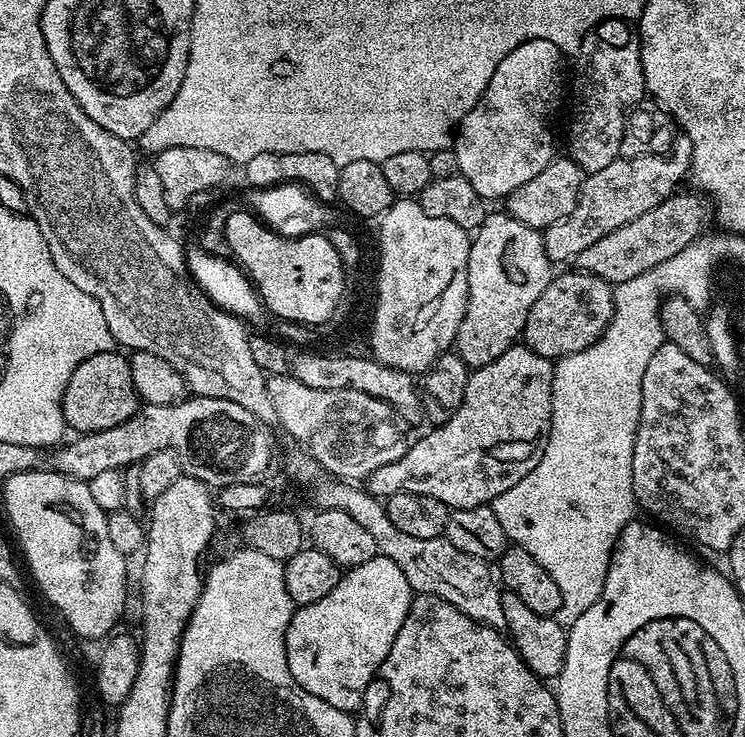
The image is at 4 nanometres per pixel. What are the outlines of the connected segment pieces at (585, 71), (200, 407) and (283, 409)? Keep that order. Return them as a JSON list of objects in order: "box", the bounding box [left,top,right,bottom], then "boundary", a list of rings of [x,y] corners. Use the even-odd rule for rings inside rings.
[{"box":[567,20,645,174],"boundary":[[[603,20],[597,28],[586,34],[579,52],[574,57],[576,69],[570,72],[570,104],[572,121],[568,124],[567,159],[572,160],[586,174],[605,169],[620,158],[620,143],[631,112],[645,99],[644,71],[637,29],[627,20]]]},{"box":[50,394,276,490],"boundary":[[[192,394],[176,404],[144,404],[126,422],[110,426],[110,430],[85,432],[72,438],[76,440],[61,443],[58,452],[51,453],[50,468],[87,482],[105,470],[131,469],[150,454],[166,450],[176,454],[183,475],[198,478],[209,488],[219,490],[234,482],[257,482],[264,478],[276,448],[272,431],[269,425],[254,418],[250,410],[238,406],[238,402]]]},{"box":[267,374,406,482],"boundary":[[[291,374],[286,376],[268,376],[267,382],[270,402],[274,406],[274,414],[276,415],[276,424],[279,425],[279,427],[284,427],[294,439],[301,440],[301,442],[304,443],[301,445],[306,446],[307,451],[311,452],[312,456],[319,462],[319,464],[321,464],[321,466],[323,466],[325,472],[337,478],[343,478],[349,482],[360,482],[363,481],[371,472],[378,470],[378,466],[386,466],[386,462],[394,462],[400,455],[403,454],[406,447],[406,439],[404,440],[403,434],[400,433],[401,425],[398,423],[392,407],[386,402],[382,402],[378,398],[374,398],[362,390],[354,390],[353,388],[318,390],[314,386],[306,386],[306,382],[298,382],[298,378]]]}]

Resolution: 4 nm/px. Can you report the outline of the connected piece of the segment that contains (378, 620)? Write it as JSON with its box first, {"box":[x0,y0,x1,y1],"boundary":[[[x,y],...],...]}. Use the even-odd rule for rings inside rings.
{"box":[284,554,413,713],"boundary":[[[377,554],[370,562],[347,569],[326,598],[299,605],[292,613],[284,649],[294,682],[314,698],[322,698],[322,702],[330,702],[330,706],[343,712],[355,713],[372,679],[377,679],[386,654],[390,654],[402,622],[406,622],[413,595],[406,574],[385,556]]]}

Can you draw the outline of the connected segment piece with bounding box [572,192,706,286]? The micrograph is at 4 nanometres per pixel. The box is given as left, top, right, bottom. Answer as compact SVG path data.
M676 192L652 210L602 236L573 259L575 269L596 275L615 286L629 281L630 278L636 278L638 274L672 258L705 229L705 201L699 195L696 196Z

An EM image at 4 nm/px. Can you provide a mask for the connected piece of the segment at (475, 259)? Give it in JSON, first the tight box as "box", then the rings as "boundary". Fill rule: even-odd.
{"box":[454,210,554,370],"boundary":[[[503,210],[489,211],[485,215],[482,226],[475,229],[470,240],[468,301],[454,345],[454,350],[460,355],[462,362],[468,364],[469,369],[475,370],[494,362],[498,354],[506,354],[506,350],[510,350],[512,345],[521,339],[526,326],[526,314],[530,314],[530,306],[534,306],[534,302],[542,298],[542,290],[546,290],[553,277],[554,264],[544,253],[544,238],[537,229],[518,222]]]}

